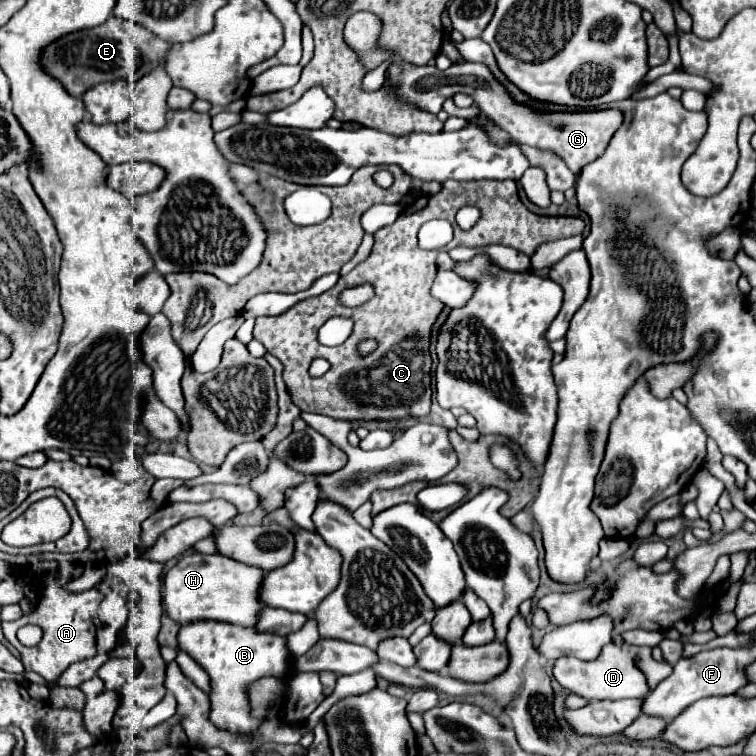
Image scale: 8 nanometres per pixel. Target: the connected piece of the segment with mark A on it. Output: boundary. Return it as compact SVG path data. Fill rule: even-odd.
M45 573L45 585L37 587L39 597L37 597L37 603L33 605L33 611L17 621L3 623L3 633L9 639L9 643L21 653L21 663L25 671L33 671L41 675L47 683L55 681L71 663L89 659L97 653L95 649L97 611L99 611L99 603L103 601L103 593L97 587L91 587L81 593L71 593L69 589L65 589L69 581L71 579L61 579L57 575ZM27 623L39 625L43 629L43 639L35 647L25 647L17 639L17 629Z

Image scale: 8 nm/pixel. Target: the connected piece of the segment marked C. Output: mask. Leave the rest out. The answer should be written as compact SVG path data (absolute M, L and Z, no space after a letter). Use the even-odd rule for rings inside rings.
M445 181L441 193L421 195L399 215L393 225L387 225L375 233L371 255L351 273L341 275L332 289L295 303L281 315L257 317L253 335L265 345L267 353L275 355L283 363L283 379L293 403L301 411L313 411L347 421L399 421L403 417L425 417L429 413L429 337L431 325L443 309L443 305L429 295L437 273L437 251L423 251L417 245L417 231L429 219L447 219L453 225L453 241L446 246L446 250L459 246L509 245L519 251L529 251L529 255L533 255L541 243L581 235L585 227L581 217L541 217L531 213L521 203L515 181ZM461 205L477 205L483 213L481 221L469 233L457 229L455 225L455 213ZM361 281L373 283L373 299L361 305L361 309L341 309L341 305L337 305L337 293ZM385 295L387 301L391 299L391 307L385 307ZM333 315L351 317L355 321L355 329L343 345L325 347L317 341L317 331ZM363 339L377 341L377 349L369 355L359 355L357 343ZM317 357L331 363L329 373L319 379L309 375L309 363Z

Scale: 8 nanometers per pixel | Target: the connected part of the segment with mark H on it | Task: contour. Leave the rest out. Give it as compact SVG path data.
M191 553L179 559L177 565L167 571L163 585L163 605L167 615L181 625L189 621L213 619L251 627L257 623L257 615L265 609L261 603L263 579L263 569L239 563L221 553Z

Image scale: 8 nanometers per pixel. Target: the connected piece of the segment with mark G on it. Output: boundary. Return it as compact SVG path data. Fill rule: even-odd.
M395 59L395 63L387 69L393 83L399 83L397 95L403 101L417 105L419 109L429 109L429 113L439 113L443 103L455 93L465 93L475 99L481 107L481 113L495 121L503 131L507 131L515 141L531 145L531 147L547 147L553 149L567 161L567 167L577 175L587 163L595 161L603 155L609 145L613 133L619 129L623 115L617 109L597 109L597 111L581 111L581 113L535 113L523 105L515 105L503 85L491 75L491 71L481 63L453 63L447 71L439 71L437 67L415 67Z

